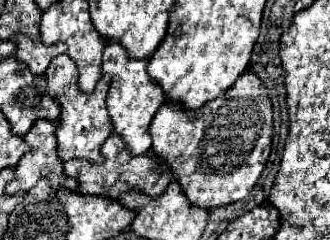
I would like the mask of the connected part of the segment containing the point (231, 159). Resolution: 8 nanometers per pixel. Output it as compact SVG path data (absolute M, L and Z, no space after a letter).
M247 69L235 83L229 87L221 97L205 103L199 109L187 109L179 103L167 101L159 107L151 123L151 137L153 137L153 153L161 159L167 159L169 169L175 175L175 181L183 187L185 195L203 209L223 207L247 197L261 177L267 157L271 153L273 143L273 107L271 97L261 79Z

